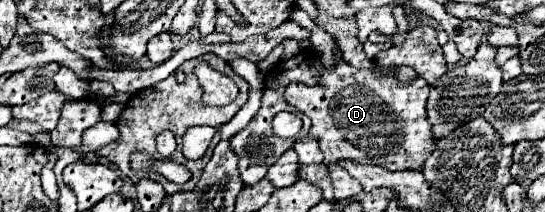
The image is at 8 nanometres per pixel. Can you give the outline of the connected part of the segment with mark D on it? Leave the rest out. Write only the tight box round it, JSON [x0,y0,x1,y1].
[293,47,435,171]

